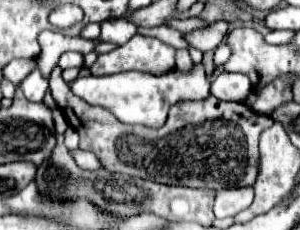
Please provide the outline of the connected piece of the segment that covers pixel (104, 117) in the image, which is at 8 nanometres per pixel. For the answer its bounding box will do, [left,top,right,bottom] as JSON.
[50,67,272,189]

